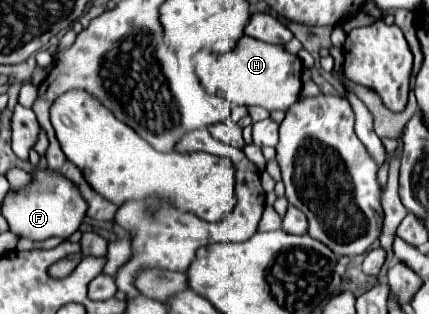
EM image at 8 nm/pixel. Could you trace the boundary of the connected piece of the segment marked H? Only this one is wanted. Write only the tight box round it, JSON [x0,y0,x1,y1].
[194,35,302,111]

